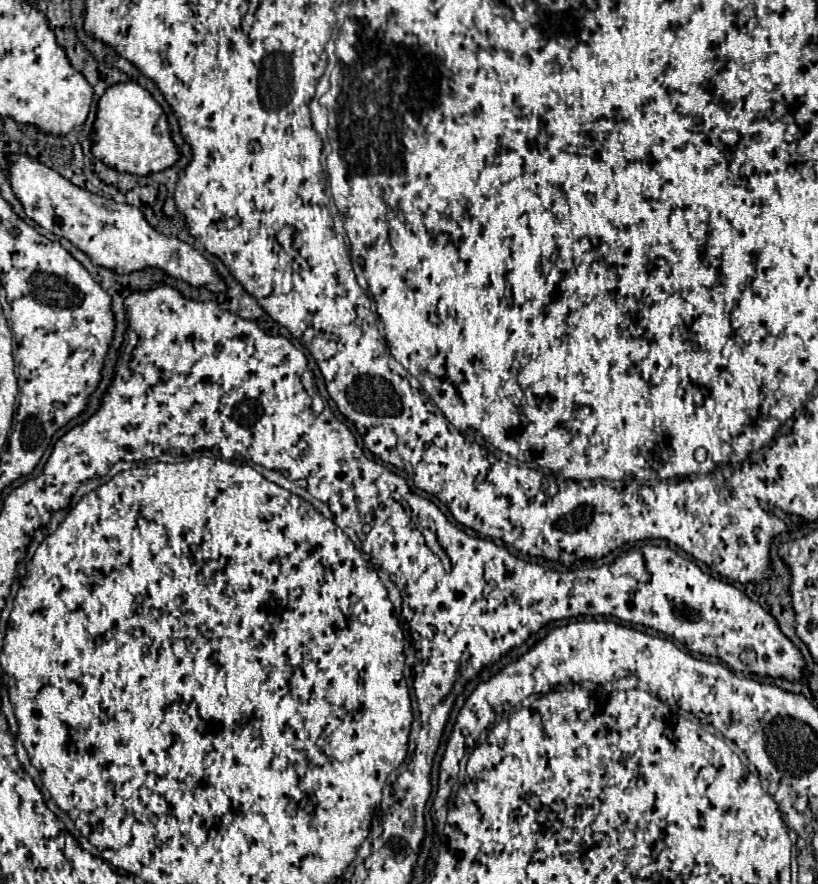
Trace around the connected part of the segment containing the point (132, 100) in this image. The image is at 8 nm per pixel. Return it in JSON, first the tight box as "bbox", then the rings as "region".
{"bbox":[90,82,180,176],"region":[[[120,82],[106,88],[102,98],[98,100],[98,112],[92,124],[90,140],[92,154],[108,168],[138,176],[166,170],[180,156],[176,144],[172,142],[166,114],[150,96],[150,92],[136,82]]]}

